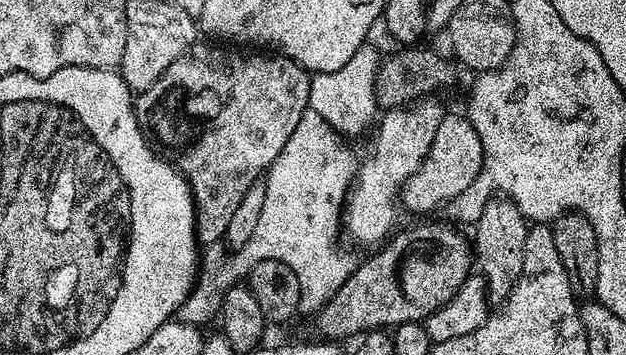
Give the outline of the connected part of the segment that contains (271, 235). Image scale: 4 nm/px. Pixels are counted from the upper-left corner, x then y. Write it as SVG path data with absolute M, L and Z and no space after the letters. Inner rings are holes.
M307 108L300 118L296 130L292 130L292 138L284 142L284 150L276 157L264 176L266 193L264 194L264 210L260 210L260 219L256 222L256 230L244 246L231 253L216 270L211 282L211 290L204 294L199 290L191 291L185 302L178 307L177 319L181 323L203 326L219 317L221 301L225 292L249 277L252 266L261 260L279 260L296 274L296 282L300 282L300 309L303 313L318 312L342 286L345 280L353 274L356 259L350 252L338 248L338 232L340 236L340 221L344 216L344 205L348 189L356 179L356 159L354 152L345 144L344 136L328 124L312 108Z

